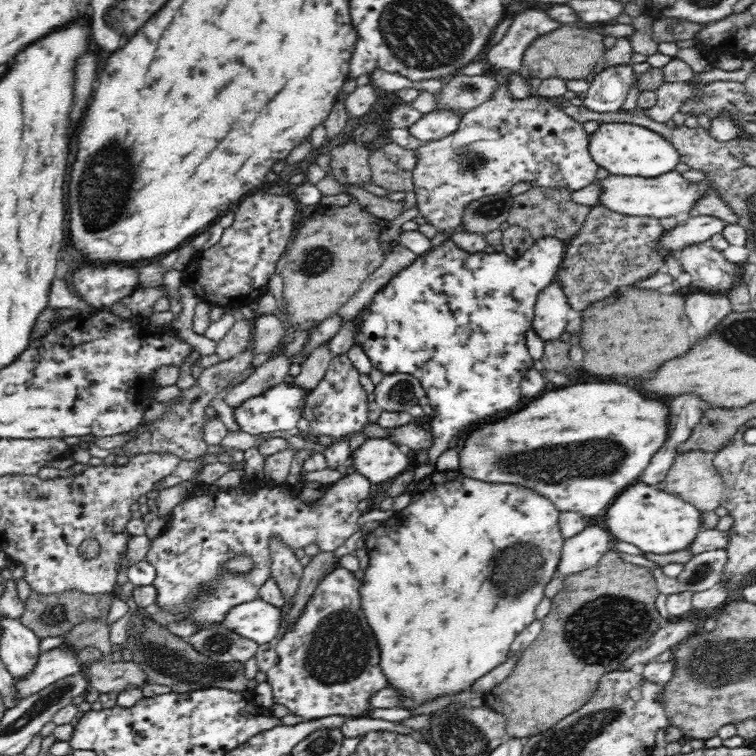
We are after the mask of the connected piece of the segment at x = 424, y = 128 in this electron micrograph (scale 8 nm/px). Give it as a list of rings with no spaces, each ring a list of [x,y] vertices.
[[[433,110],[424,114],[416,123],[406,129],[416,140],[427,143],[440,140],[452,134],[460,122],[462,114],[454,114],[449,110]]]

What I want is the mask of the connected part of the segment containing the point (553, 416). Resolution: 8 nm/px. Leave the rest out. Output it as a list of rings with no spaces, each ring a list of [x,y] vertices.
[[[576,384],[546,392],[512,416],[467,431],[462,448],[457,450],[458,470],[464,476],[482,482],[532,488],[551,500],[559,512],[574,511],[584,516],[596,516],[605,512],[618,495],[638,480],[652,455],[667,439],[666,406],[660,400],[644,398],[624,384]]]

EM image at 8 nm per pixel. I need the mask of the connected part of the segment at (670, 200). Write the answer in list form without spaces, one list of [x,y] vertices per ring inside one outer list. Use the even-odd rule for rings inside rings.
[[[670,171],[655,177],[608,175],[598,181],[600,195],[597,204],[610,212],[623,216],[640,216],[662,218],[682,218],[692,210],[694,201],[702,193],[713,193],[713,189],[707,186],[707,180],[697,185],[689,184],[680,177],[680,173]]]

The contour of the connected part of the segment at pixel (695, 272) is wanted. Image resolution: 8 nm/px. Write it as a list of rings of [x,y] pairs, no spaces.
[[[690,244],[676,254],[683,272],[692,277],[700,291],[728,292],[744,272],[741,264],[733,264],[720,256],[711,246]]]

